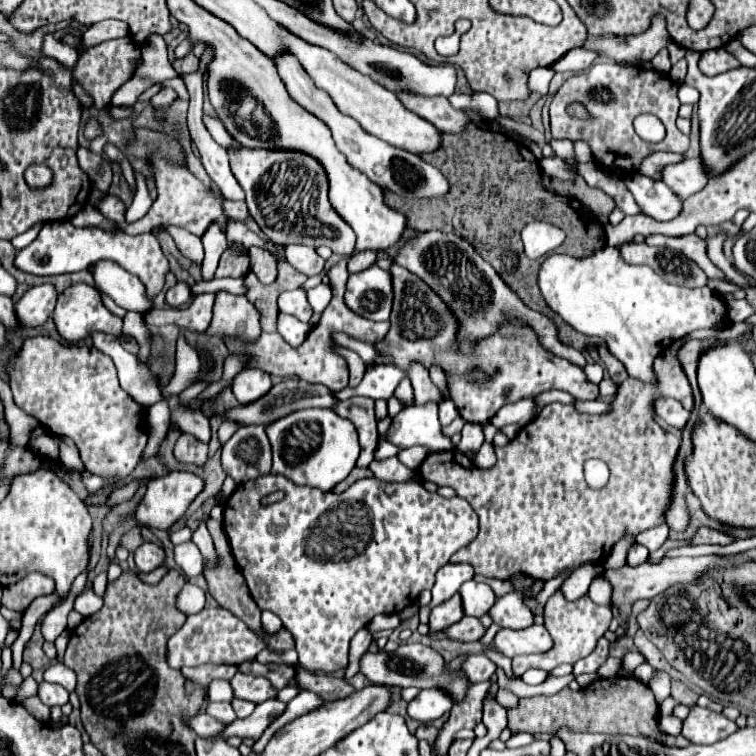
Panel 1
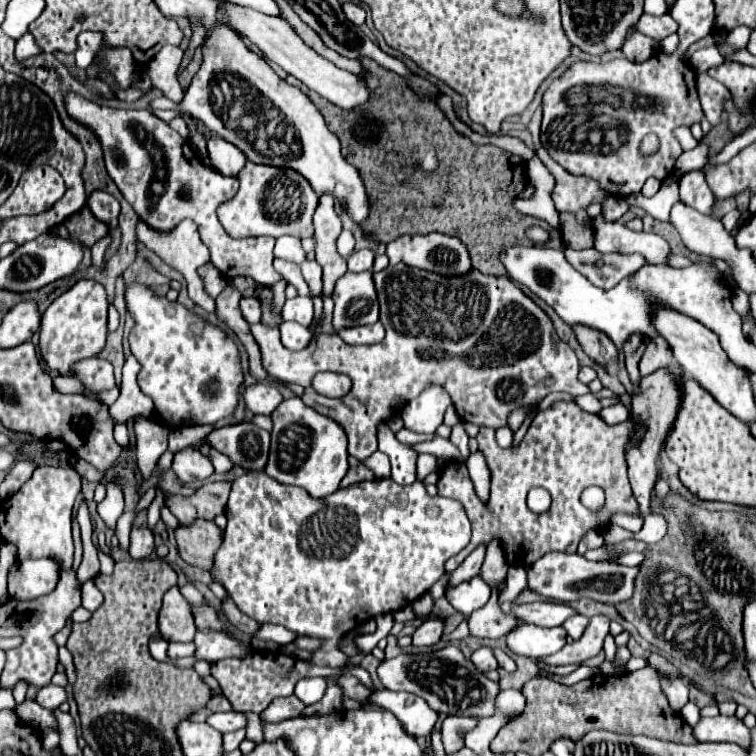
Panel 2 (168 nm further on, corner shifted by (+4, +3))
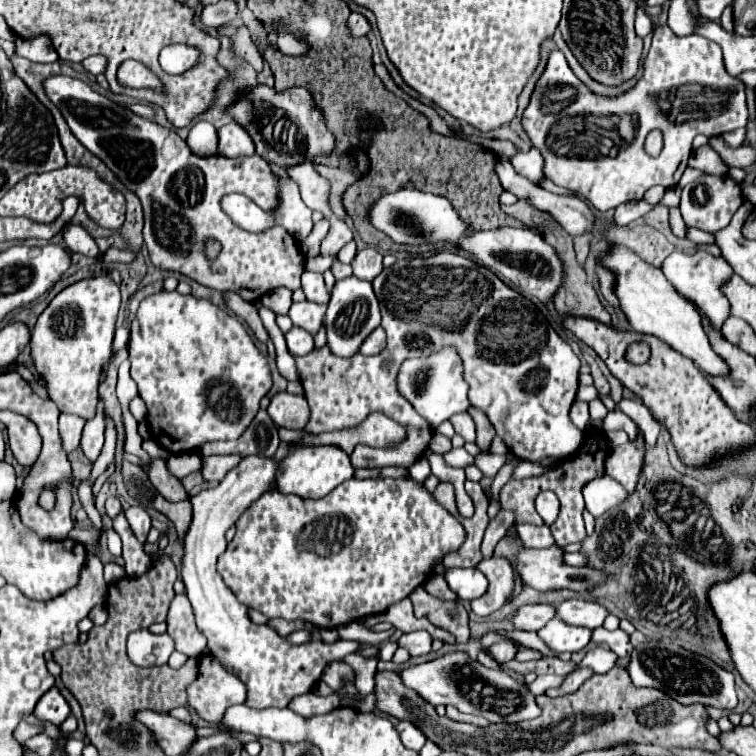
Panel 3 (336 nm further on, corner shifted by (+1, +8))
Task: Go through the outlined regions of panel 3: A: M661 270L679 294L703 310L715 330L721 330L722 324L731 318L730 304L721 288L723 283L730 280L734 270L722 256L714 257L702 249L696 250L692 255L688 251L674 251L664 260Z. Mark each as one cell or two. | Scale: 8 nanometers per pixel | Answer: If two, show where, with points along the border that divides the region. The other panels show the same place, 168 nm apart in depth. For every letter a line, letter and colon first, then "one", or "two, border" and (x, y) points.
A: one

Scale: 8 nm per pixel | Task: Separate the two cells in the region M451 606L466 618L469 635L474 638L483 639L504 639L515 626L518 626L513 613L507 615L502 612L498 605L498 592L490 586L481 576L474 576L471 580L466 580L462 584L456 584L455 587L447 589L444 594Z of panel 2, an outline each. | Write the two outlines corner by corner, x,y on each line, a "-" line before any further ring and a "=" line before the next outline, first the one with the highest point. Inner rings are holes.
474,576
471,580
466,580
462,584
447,589
444,594
451,606
463,616
469,617
476,610
483,608
490,599
493,586
481,576
=
494,589
487,604
466,617
469,635
474,638
504,639
508,632
518,626
513,613
505,615
497,599
498,592

